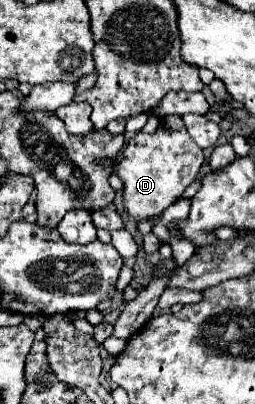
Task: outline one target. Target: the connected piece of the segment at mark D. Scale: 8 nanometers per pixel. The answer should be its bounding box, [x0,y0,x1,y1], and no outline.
[115,116,203,220]

